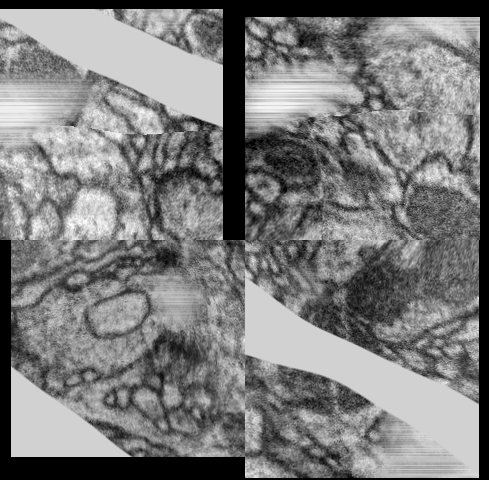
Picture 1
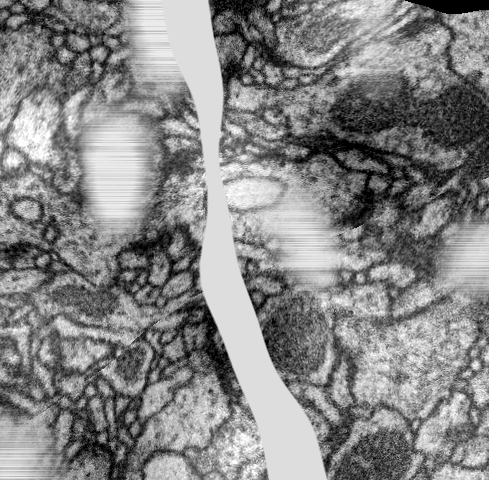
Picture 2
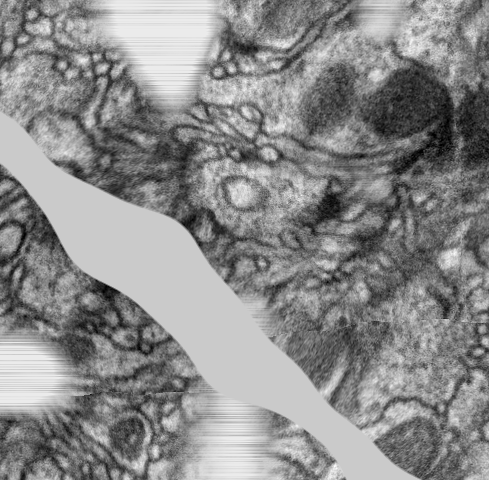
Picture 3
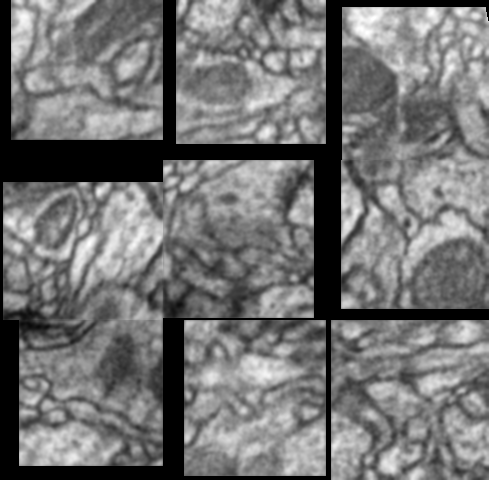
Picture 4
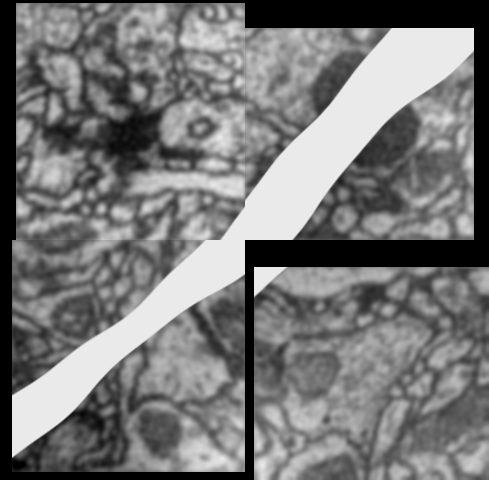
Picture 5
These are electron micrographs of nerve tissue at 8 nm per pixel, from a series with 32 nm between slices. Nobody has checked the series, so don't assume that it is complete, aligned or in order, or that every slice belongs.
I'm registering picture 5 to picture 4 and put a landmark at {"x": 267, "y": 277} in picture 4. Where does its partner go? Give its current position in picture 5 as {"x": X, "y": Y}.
{"x": 165, "y": 97}

